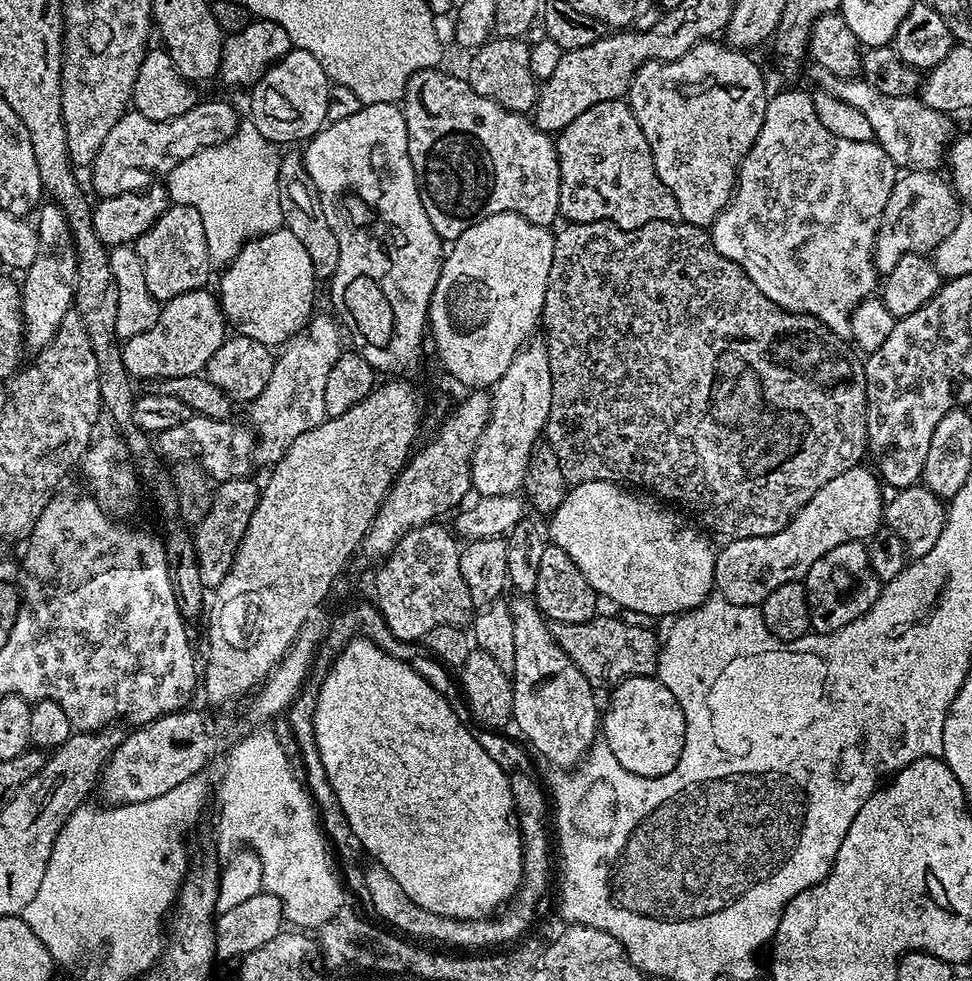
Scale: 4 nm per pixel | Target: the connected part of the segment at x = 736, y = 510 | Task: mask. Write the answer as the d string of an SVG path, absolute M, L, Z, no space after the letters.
M679 219L655 220L654 222L646 222L646 226L638 226L637 228L619 228L618 225L609 224L606 220L595 220L585 224L568 222L563 226L565 228L561 232L555 233L554 258L550 262L550 274L546 282L542 332L544 328L543 335L548 342L550 378L552 379L552 401L546 425L546 443L552 447L554 454L558 454L558 463L562 465L562 474L567 478L569 485L594 482L595 480L610 480L613 484L635 486L637 489L647 490L649 493L657 492L657 494L652 494L659 497L661 501L671 502L673 505L681 504L681 506L676 505L681 509L689 508L701 520L699 523L709 533L717 532L718 535L724 536L723 538L728 540L741 540L742 538L758 538L759 536L778 534L778 530L785 528L802 510L802 506L806 506L806 502L810 502L810 498L814 498L814 494L818 494L818 490L822 490L822 486L826 486L826 482L831 482L833 478L838 478L838 474L857 467L863 461L860 460L863 456L865 459L868 452L868 399L866 398L864 360L858 355L857 349L841 333L832 332L821 320L816 320L804 312L786 312L774 302L770 302L770 298L766 298L766 294L762 294L762 290L758 290L758 286L754 286L754 282L750 282L750 278L739 264L730 262L730 258L718 254L718 250L712 244L711 235L705 229L693 224L685 224Z

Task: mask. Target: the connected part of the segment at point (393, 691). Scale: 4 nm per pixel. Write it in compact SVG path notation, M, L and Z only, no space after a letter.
M357 638L344 647L342 654L338 654L334 666L330 666L320 687L318 706L314 710L314 752L315 755L320 755L324 776L336 795L333 796L335 803L342 806L342 814L346 814L346 822L350 822L354 834L358 834L358 842L362 842L365 853L388 871L390 878L394 878L394 882L398 882L398 886L406 890L408 897L436 918L482 920L499 913L520 889L520 882L524 879L522 842L512 807L509 773L504 772L502 766L498 766L498 762L490 758L490 754L486 754L477 733L472 733L460 719L461 713L453 710L446 698L442 698L442 694L438 694L438 690L434 690L434 686L430 686L430 682L426 682L426 678L422 678L409 664L386 655L373 640Z

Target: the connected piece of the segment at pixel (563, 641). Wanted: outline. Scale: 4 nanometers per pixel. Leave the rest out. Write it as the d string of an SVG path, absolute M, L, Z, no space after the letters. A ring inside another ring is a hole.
M597 614L592 620L573 624L551 625L558 646L586 674L586 678L597 689L611 690L617 684L632 676L652 676L658 668L658 643L656 636L648 628L615 620L612 616Z

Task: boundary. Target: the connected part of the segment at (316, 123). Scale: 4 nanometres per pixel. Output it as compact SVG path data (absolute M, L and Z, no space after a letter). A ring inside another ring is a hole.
M293 48L283 58L273 62L251 85L251 127L256 128L264 140L277 146L296 146L299 140L311 140L328 120L326 106L329 87L330 77L326 70L322 70L322 62L318 62L314 54L306 54L306 50Z

